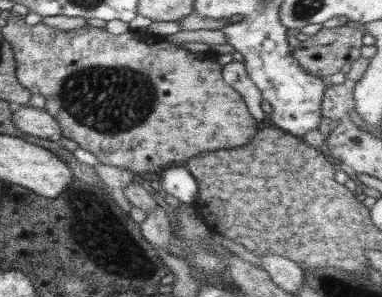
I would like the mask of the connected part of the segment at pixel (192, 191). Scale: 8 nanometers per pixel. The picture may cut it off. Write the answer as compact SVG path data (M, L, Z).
M184 166L167 168L160 176L160 184L165 193L179 202L195 203L199 195L197 183Z

